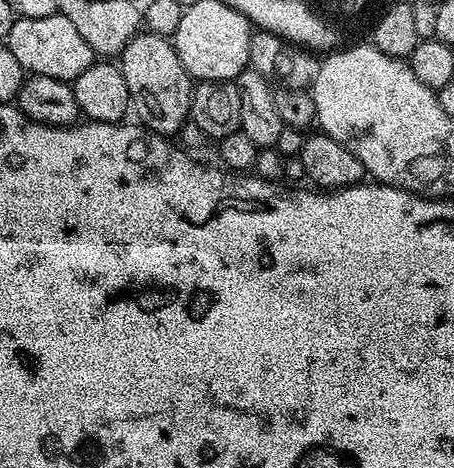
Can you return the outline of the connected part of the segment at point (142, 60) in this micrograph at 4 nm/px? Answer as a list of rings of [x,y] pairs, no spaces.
[[[140,32],[125,44],[122,54],[118,55],[118,65],[125,76],[125,84],[131,97],[130,109],[136,114],[138,121],[152,130],[154,134],[164,136],[178,135],[191,116],[191,87],[193,79],[189,71],[181,64],[171,38],[163,38],[160,34]]]

